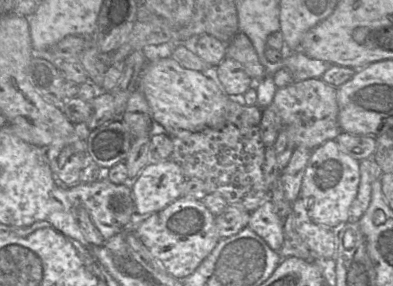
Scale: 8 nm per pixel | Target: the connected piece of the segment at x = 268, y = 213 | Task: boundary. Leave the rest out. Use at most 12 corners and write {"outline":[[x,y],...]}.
{"outline":[[271,201],[250,213],[248,227],[279,251],[283,227]]}

